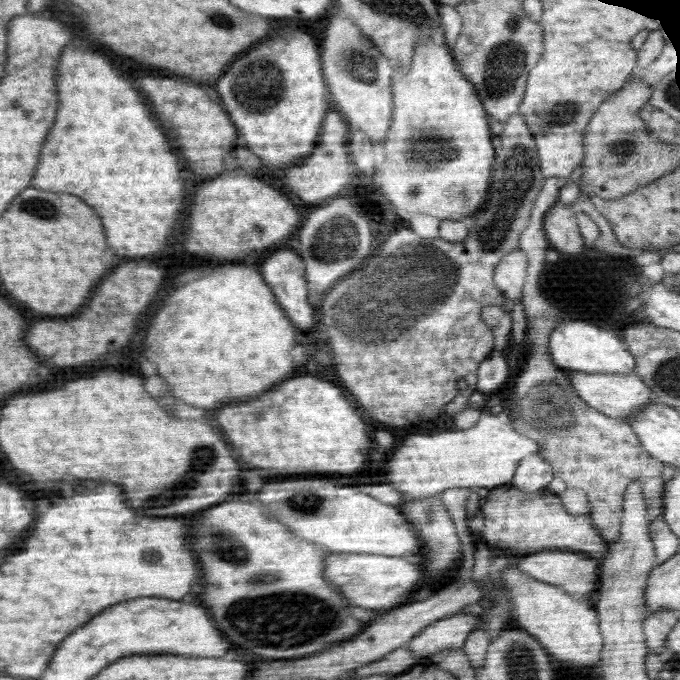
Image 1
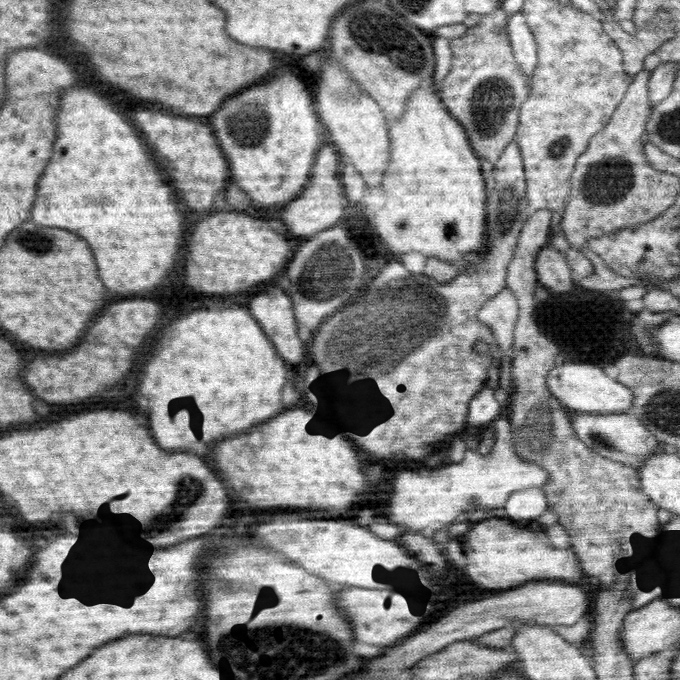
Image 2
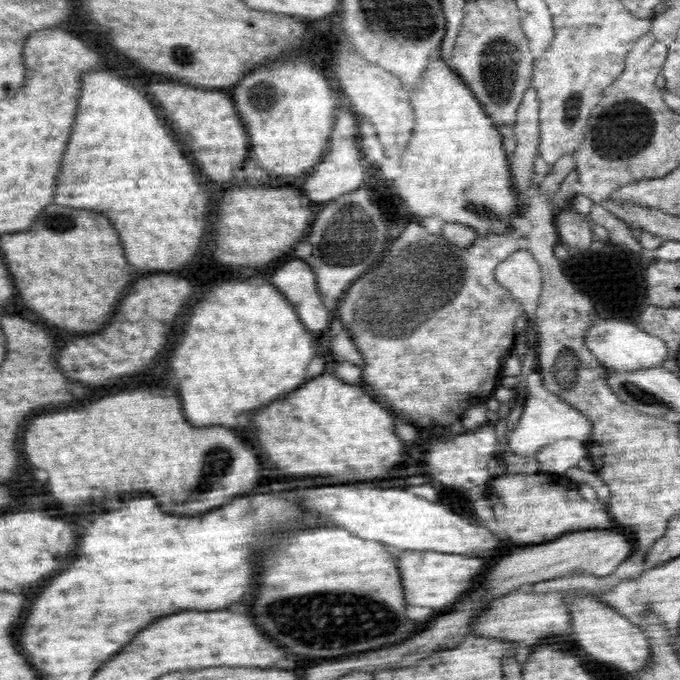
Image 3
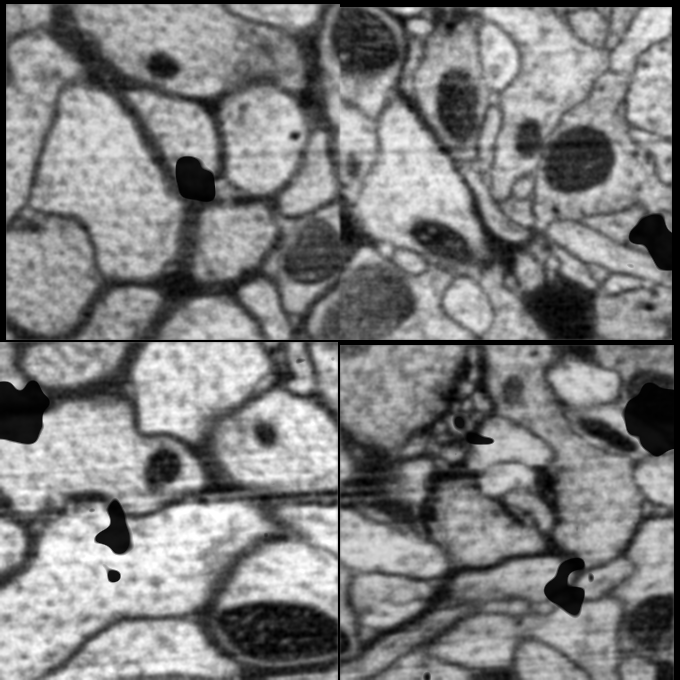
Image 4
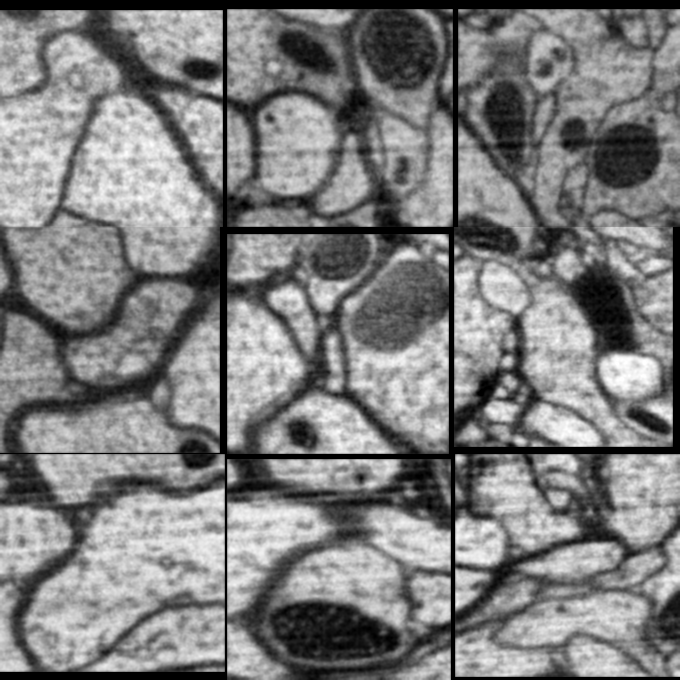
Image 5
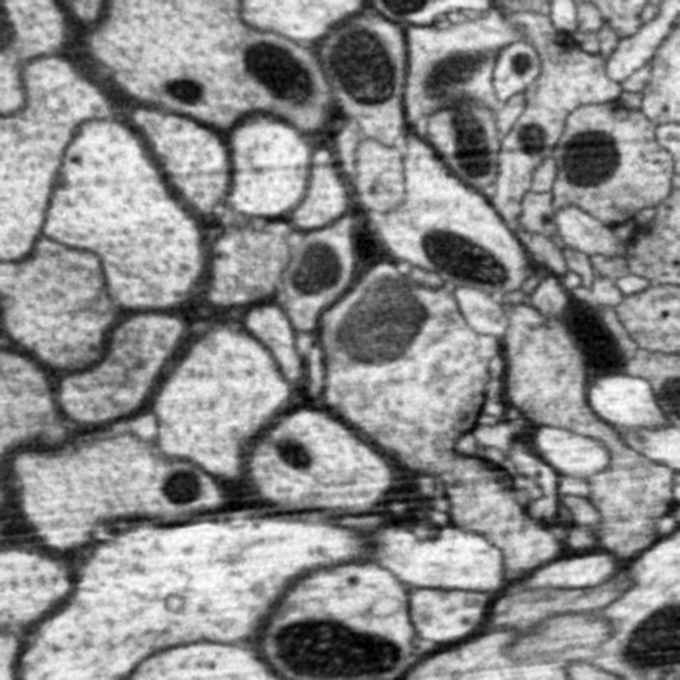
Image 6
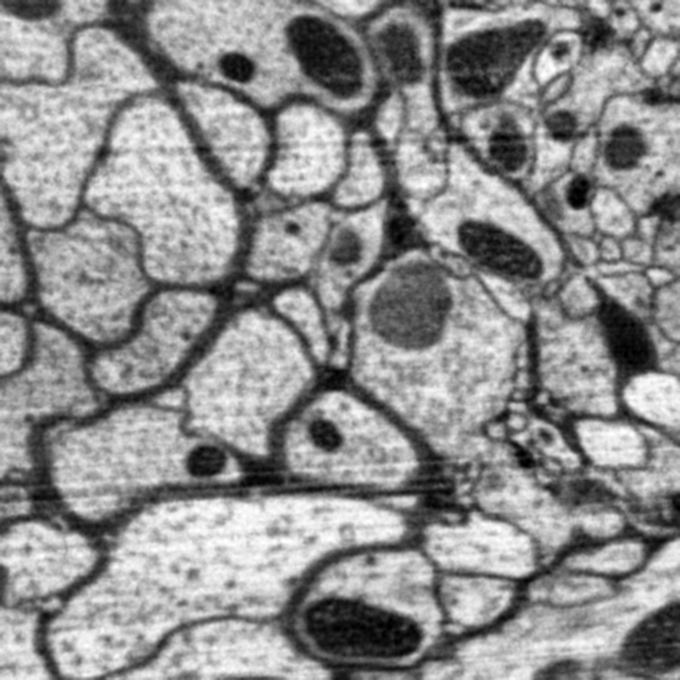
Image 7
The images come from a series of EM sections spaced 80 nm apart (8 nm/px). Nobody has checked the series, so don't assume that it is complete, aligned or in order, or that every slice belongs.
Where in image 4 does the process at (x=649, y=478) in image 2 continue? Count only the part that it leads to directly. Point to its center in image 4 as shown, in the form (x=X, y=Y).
(x=668, y=482)

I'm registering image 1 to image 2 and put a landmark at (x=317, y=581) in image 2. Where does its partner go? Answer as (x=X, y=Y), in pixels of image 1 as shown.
(x=329, y=549)

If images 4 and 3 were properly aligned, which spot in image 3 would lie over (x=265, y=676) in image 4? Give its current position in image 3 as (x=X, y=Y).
(x=328, y=666)

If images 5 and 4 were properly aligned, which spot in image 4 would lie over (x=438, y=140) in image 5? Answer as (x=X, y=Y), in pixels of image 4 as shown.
(x=396, y=144)

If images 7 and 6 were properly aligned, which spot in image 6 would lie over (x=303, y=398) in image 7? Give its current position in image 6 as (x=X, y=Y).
(x=280, y=422)

